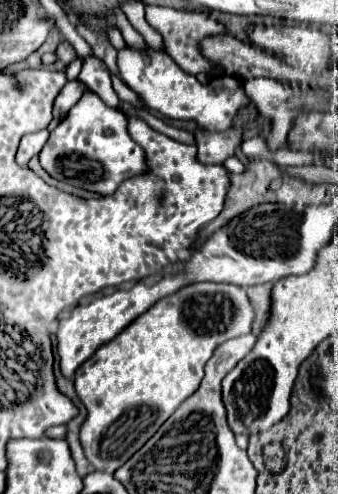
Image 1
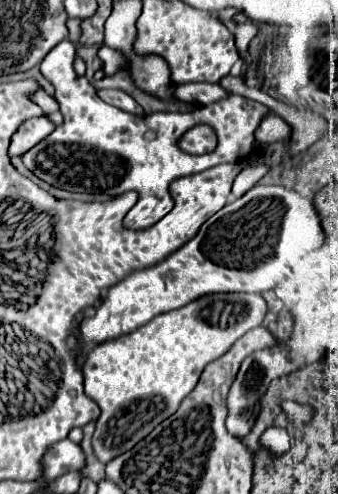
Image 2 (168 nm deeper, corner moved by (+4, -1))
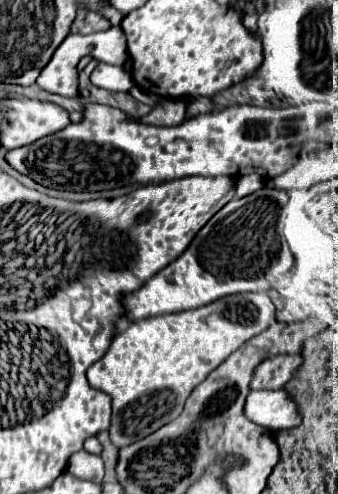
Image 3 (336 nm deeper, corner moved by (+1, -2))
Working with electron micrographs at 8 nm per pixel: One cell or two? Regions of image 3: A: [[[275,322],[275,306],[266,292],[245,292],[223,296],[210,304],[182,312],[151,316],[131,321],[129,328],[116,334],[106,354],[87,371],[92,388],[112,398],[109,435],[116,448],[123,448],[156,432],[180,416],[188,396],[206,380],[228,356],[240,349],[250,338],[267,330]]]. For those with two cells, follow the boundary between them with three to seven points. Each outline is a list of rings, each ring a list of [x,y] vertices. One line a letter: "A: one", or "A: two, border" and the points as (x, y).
A: one

